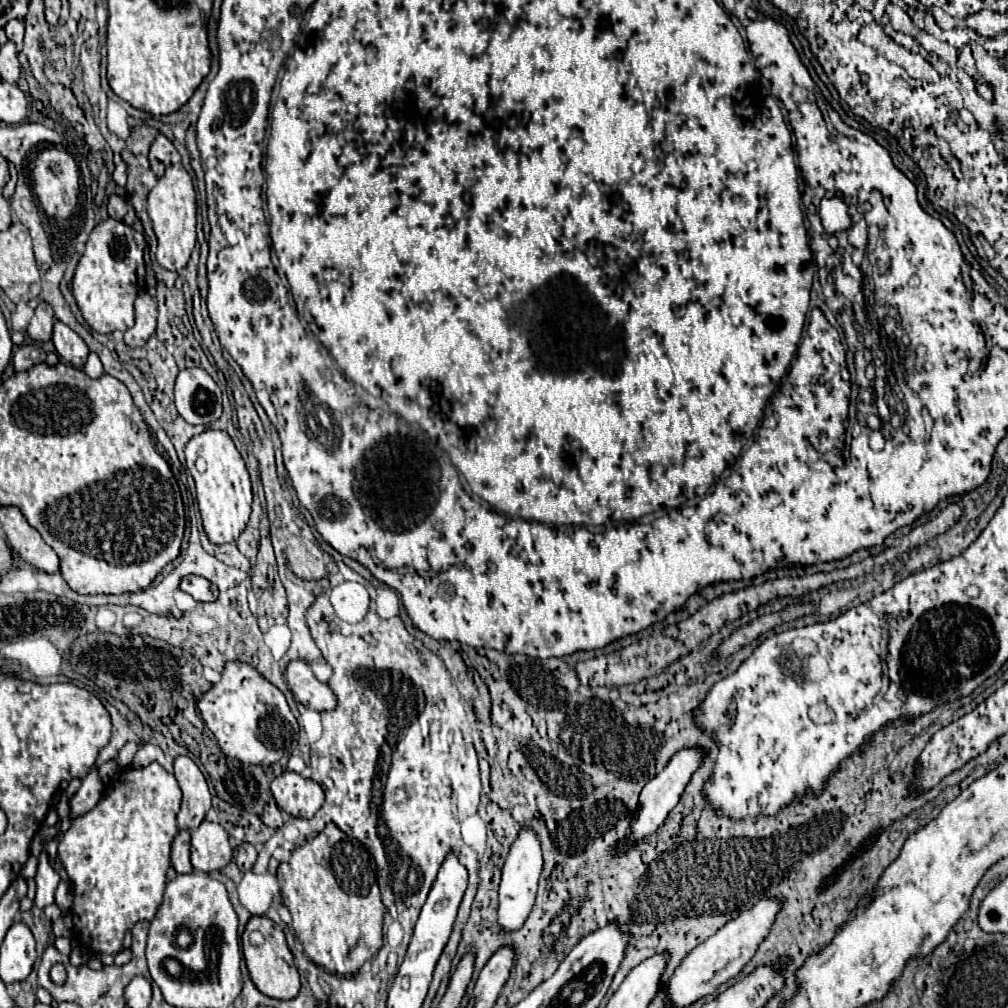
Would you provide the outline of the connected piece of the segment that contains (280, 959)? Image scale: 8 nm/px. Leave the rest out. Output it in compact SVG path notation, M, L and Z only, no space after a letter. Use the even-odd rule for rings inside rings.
M250 916L248 924L244 928L244 934L242 934L242 954L244 954L244 962L250 972L252 982L256 984L256 988L262 994L266 994L270 998L278 998L278 1000L296 998L296 994L300 990L300 976L294 966L294 958L286 946L284 932L268 916ZM256 930L264 936L264 942L260 946L250 944L250 940L248 940L250 932L256 932Z

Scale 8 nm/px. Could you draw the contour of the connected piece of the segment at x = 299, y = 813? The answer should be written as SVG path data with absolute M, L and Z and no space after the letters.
M282 772L280 776L276 776L272 782L272 794L276 798L276 804L296 818L312 818L324 804L324 792L322 792L320 784L316 784L314 780L302 778L296 772Z

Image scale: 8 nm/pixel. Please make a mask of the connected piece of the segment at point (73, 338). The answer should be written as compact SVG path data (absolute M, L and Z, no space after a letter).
M54 322L54 338L52 340L54 340L58 356L64 362L68 362L76 368L82 368L86 364L90 350L84 344L84 340L70 326L66 326L62 322Z

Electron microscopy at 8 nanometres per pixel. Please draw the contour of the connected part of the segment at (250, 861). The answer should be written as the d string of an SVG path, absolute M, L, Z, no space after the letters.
M242 842L240 846L238 846L238 854L236 854L236 864L238 864L238 868L244 872L244 870L250 870L252 866L254 866L254 862L256 862L256 848L252 846L252 844L248 844L248 842Z

